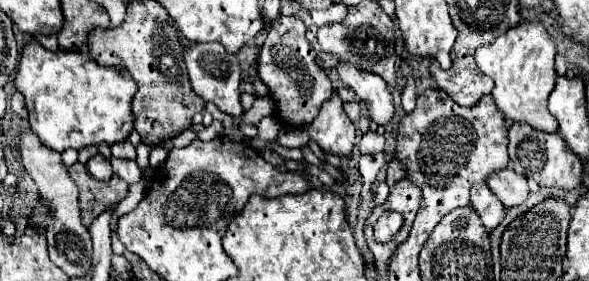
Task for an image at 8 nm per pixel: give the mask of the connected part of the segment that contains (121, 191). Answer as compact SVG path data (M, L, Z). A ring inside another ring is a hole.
M75 163L67 171L69 171L69 177L75 181L75 185L79 187L85 227L89 227L93 219L97 219L103 211L109 211L127 195L129 185L117 175L113 175L109 181L97 181L87 173L83 163Z

